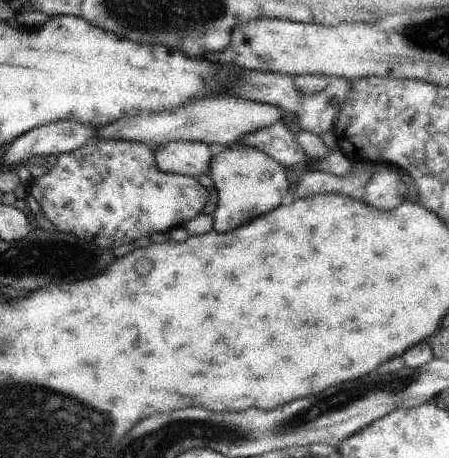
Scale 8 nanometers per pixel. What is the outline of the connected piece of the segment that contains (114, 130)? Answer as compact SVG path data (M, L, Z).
M236 95L209 96L199 98L183 104L181 108L173 112L163 114L151 114L144 112L142 115L117 120L115 124L107 124L97 128L95 140L127 140L127 142L139 142L154 147L169 142L202 142L203 144L223 144L234 146L243 136L254 134L257 130L263 130L273 126L281 118L283 110L280 106L265 104L262 102L244 99Z

